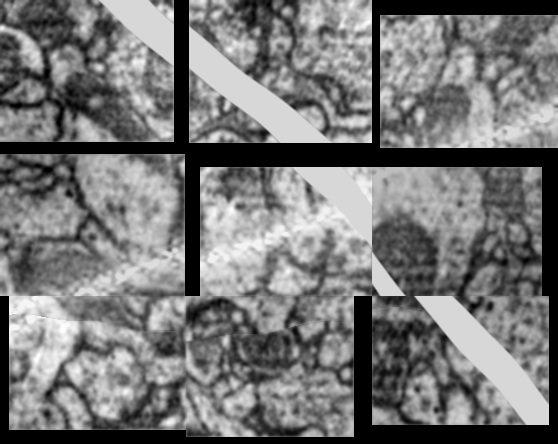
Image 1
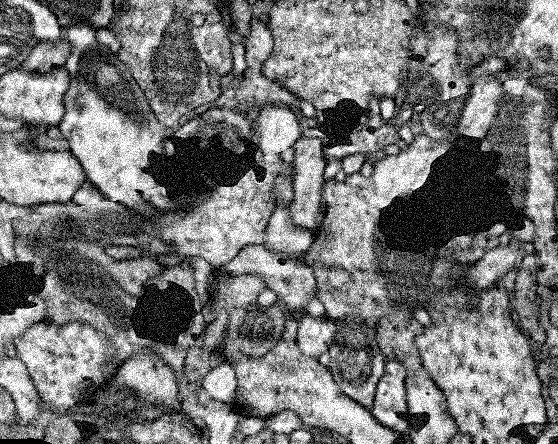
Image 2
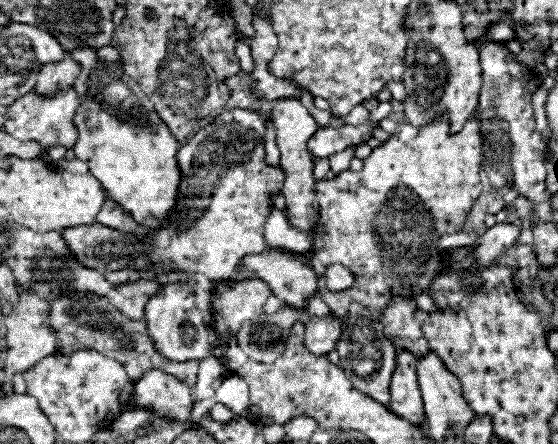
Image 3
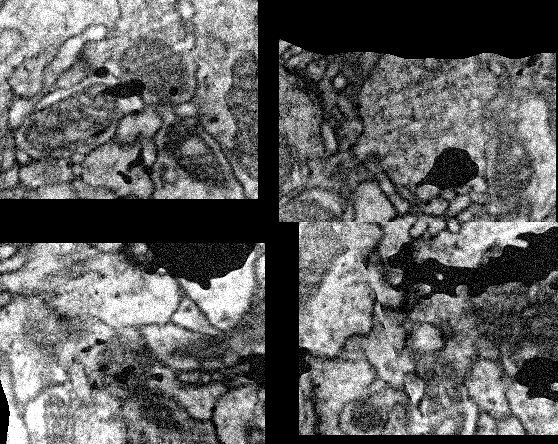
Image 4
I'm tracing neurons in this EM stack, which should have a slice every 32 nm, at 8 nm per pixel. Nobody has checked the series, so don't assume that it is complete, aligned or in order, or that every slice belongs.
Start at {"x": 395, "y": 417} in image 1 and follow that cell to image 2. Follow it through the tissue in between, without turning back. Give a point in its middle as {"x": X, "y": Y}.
{"x": 283, "y": 380}

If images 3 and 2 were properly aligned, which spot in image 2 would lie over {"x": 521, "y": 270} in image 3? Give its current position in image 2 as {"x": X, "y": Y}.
{"x": 520, "y": 293}

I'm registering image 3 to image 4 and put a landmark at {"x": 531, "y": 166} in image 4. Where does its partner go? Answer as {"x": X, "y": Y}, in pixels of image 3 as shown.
{"x": 448, "y": 69}

